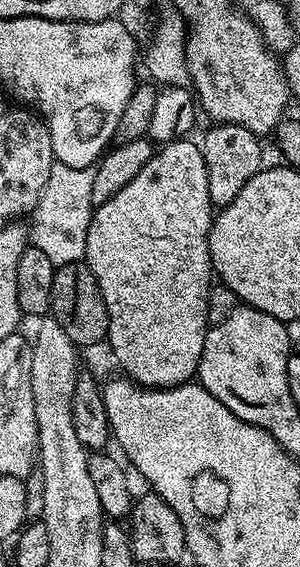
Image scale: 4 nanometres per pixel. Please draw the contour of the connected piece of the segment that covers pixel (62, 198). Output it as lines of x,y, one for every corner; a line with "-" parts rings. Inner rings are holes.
53,162
43,193
39,197
37,207
32,212
31,242
33,246
42,250
42,253
45,253
51,263
57,267
83,260
86,233
89,231
89,223
94,210
91,186
94,185
95,172
95,166
83,167
78,170
72,166

